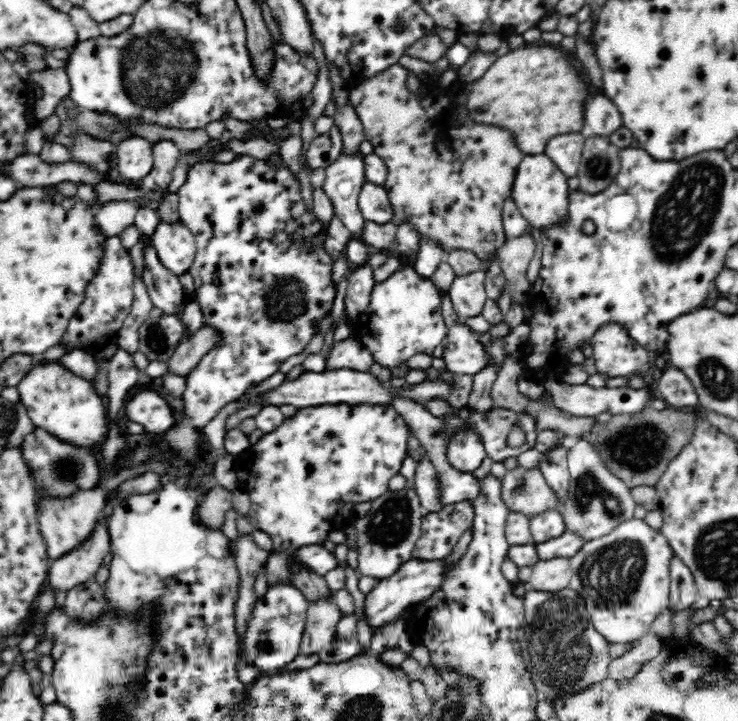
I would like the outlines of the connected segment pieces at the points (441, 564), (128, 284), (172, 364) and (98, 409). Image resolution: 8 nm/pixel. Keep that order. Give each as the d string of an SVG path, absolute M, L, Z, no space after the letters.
M469 531L460 537L452 552L442 560L411 559L402 564L395 575L390 576L388 579L382 579L378 586L366 596L366 611L373 631L400 618L399 615L402 610L408 607L420 606L422 602L432 599L433 594L445 583L449 573L457 568L458 562L467 550L470 539L471 533Z
M118 236L111 238L110 245L111 251L102 258L96 276L88 284L84 302L78 306L76 314L70 318L61 344L82 348L82 346L90 346L96 339L113 339L122 328L122 324L124 324L128 314L130 314L134 296L133 282L135 279L134 264L130 257L130 250L121 246Z
M206 322L188 340L181 341L168 362L170 372L185 377L212 350L212 344L216 344L216 340L222 340L222 336L216 336L216 332L212 332L208 325Z
M34 361L32 368L20 379L16 388L19 392L19 400L36 427L45 428L58 438L67 440L72 444L98 444L98 442L103 442L106 439L107 406L104 404L104 398L98 396L91 382L84 380L81 376L76 376L72 370L66 369L66 366L61 366L60 361Z

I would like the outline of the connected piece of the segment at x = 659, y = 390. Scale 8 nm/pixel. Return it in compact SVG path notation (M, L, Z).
M666 368L657 373L654 392L665 400L668 406L692 406L699 402L695 388L688 376L678 368Z

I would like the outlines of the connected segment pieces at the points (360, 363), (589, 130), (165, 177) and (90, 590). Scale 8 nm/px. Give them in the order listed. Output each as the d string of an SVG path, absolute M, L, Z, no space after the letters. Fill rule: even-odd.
M355 335L333 347L325 362L325 371L331 370L332 372L337 369L355 369L358 372L368 373L375 366L371 354Z
M596 96L586 104L586 134L606 137L618 132L624 127L624 120L618 108L608 98Z
M161 140L153 144L154 164L142 179L142 186L150 190L162 190L171 181L173 170L181 156L180 148L171 140Z
M93 577L66 594L64 613L70 616L71 620L82 620L84 625L88 625L96 620L96 616L100 616L106 604L104 586L98 586Z

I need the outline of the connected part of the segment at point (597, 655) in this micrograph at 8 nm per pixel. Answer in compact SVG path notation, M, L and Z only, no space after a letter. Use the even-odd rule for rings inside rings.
M569 587L558 592L530 590L525 593L523 604L525 615L518 645L540 701L575 695L609 677L609 643L593 627L585 601L574 590Z

